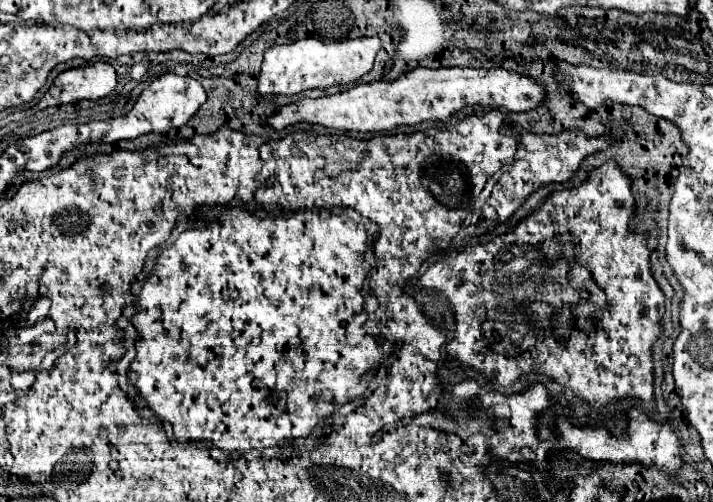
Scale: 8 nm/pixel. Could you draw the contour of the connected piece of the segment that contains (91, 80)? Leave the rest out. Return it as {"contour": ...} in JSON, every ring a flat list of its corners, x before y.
{"contour":[[98,61,62,71,54,79,50,93,56,95,58,103,72,103,80,99,106,97,114,87,116,87,114,67,110,63]]}

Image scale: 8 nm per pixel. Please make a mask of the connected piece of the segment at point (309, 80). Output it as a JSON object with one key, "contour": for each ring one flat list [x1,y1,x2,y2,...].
{"contour":[[314,37,290,45,274,45,264,53,262,73,258,79,260,95,298,95,306,89,326,89,332,85,352,85,366,75,380,49,378,37,360,37,352,41,322,43]]}

